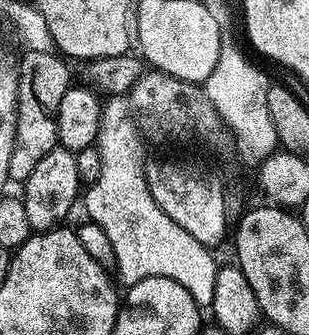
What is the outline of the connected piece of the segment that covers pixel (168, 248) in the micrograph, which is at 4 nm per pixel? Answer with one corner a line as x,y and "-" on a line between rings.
111,94
105,99
102,109
102,126
98,130
97,147
102,152
102,171
100,180
85,191
84,202
86,198
86,210
89,221
100,224
104,228
104,236
112,240
112,252
114,253
114,266
118,270
117,277
122,277
121,285
129,288
135,286
140,280
148,276
164,276
168,280
176,280
176,284
184,284
196,300
200,308
209,308
212,304
212,292
216,292
216,272
219,263
214,262
211,247
200,244
200,240
195,240
193,236
188,236
176,220
172,220
152,200
152,192
148,192
148,180
146,179
147,155
142,155
143,131
140,129
140,123
134,113
134,104
126,94

